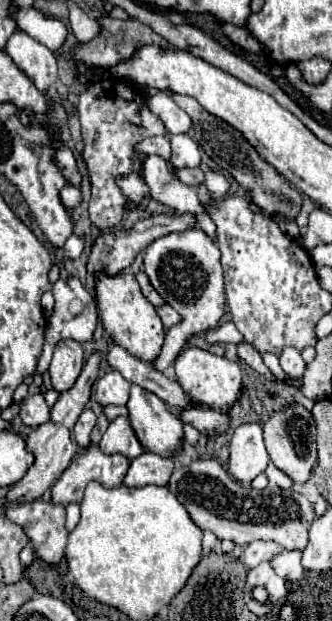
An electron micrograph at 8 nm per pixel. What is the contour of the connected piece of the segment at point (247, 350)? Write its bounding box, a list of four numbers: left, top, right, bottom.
[236,342,278,382]

